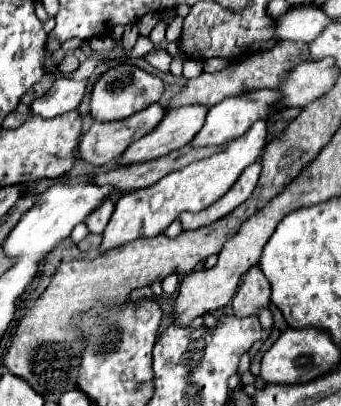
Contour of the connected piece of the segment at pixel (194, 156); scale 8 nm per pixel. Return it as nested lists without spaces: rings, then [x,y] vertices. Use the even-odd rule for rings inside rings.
[[[183,146],[179,150],[173,150],[171,154],[153,158],[149,162],[139,162],[139,164],[131,164],[125,168],[117,168],[105,174],[99,174],[95,178],[97,184],[111,184],[115,186],[117,192],[129,192],[135,188],[147,188],[151,184],[155,184],[157,180],[161,180],[163,176],[167,176],[169,172],[181,170],[187,164],[207,158],[215,152],[221,152],[225,146],[203,146],[203,148],[193,148],[193,146]]]

